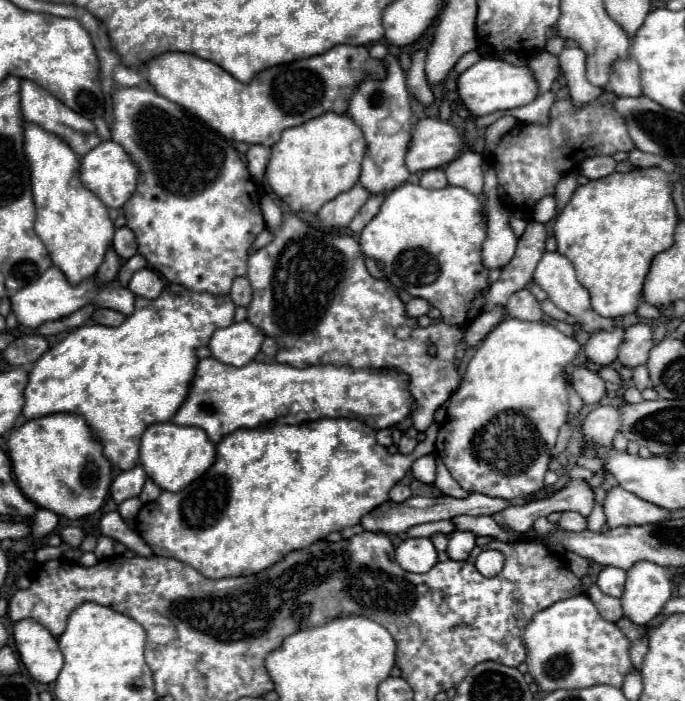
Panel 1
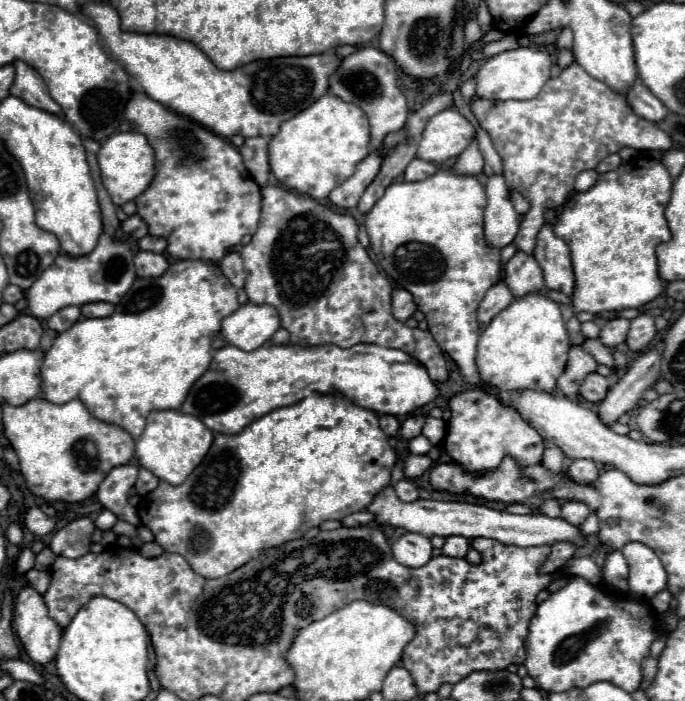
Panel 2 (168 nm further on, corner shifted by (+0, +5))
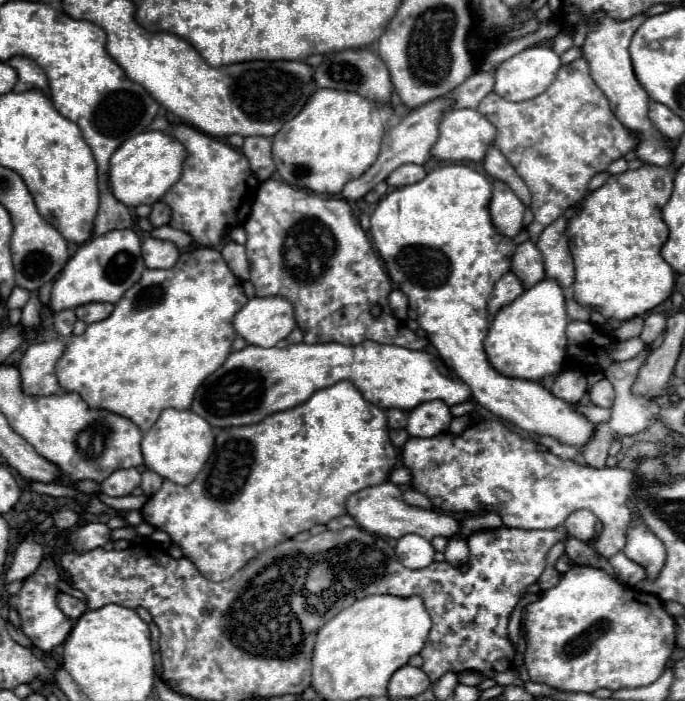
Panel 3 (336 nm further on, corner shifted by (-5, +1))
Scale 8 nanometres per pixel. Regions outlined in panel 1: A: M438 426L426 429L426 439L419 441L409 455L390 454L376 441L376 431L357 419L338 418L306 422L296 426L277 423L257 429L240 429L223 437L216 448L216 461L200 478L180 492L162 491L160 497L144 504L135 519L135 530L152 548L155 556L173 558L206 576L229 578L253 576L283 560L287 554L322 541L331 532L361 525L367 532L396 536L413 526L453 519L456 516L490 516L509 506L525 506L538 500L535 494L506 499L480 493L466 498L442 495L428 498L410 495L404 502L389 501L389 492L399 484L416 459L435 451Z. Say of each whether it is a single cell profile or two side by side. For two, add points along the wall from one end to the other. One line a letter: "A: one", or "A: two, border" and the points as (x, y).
A: two, border (388, 501), (384, 501), (372, 509), (360, 521), (361, 524)

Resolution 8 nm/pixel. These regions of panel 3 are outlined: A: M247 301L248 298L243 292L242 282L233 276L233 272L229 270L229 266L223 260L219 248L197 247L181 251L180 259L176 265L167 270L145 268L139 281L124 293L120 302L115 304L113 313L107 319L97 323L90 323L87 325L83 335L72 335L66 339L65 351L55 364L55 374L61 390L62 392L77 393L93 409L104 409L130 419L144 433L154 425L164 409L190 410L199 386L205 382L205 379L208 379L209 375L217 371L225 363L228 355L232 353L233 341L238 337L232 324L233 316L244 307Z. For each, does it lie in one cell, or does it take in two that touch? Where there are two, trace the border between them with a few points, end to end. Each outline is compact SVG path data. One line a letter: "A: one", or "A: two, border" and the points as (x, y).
A: one

